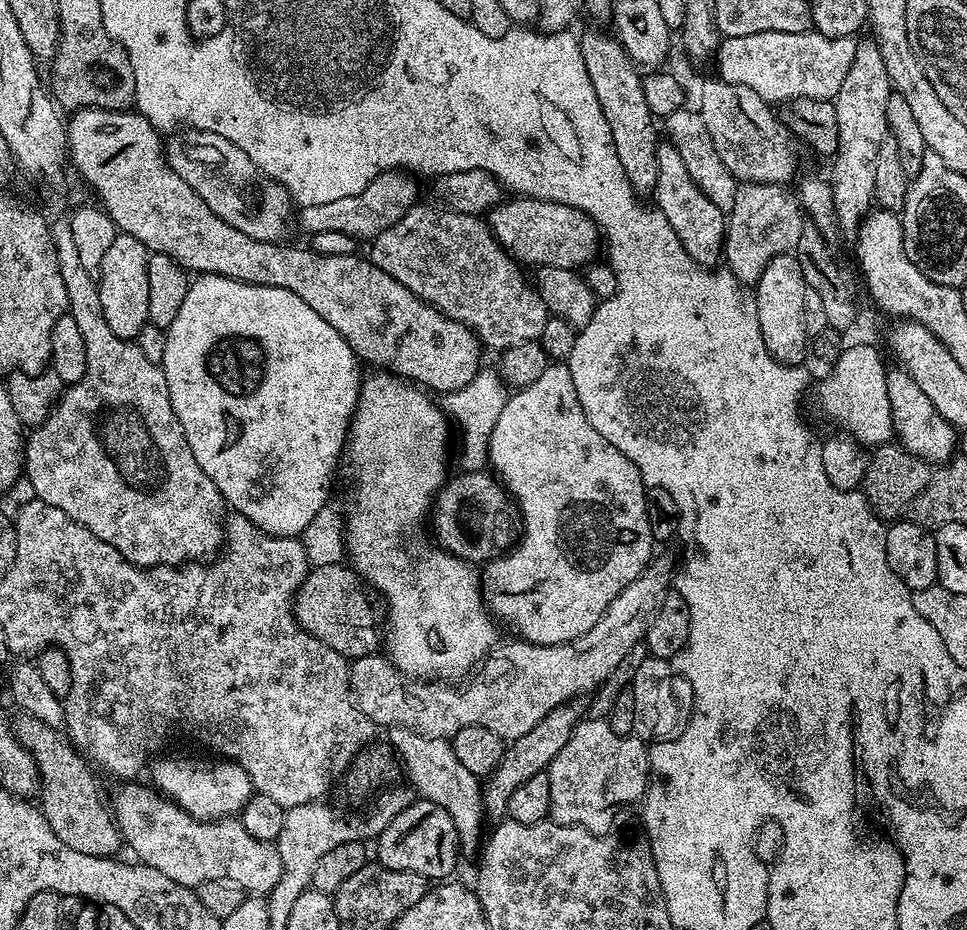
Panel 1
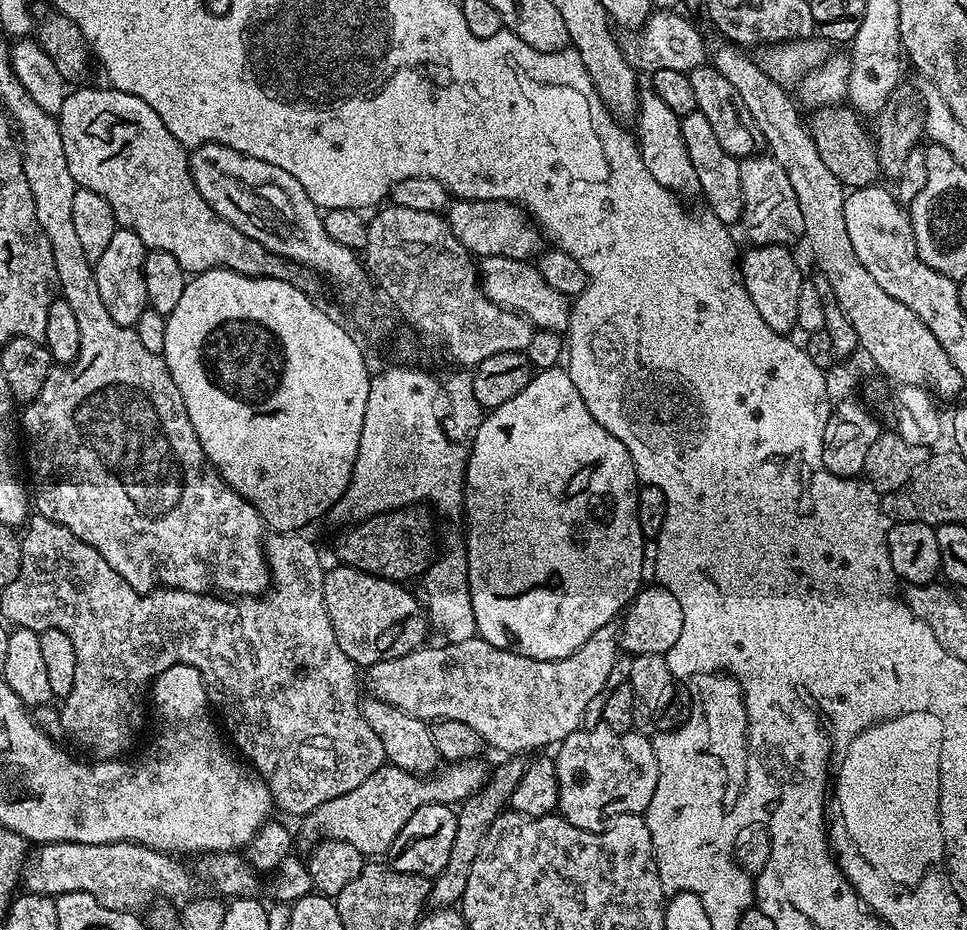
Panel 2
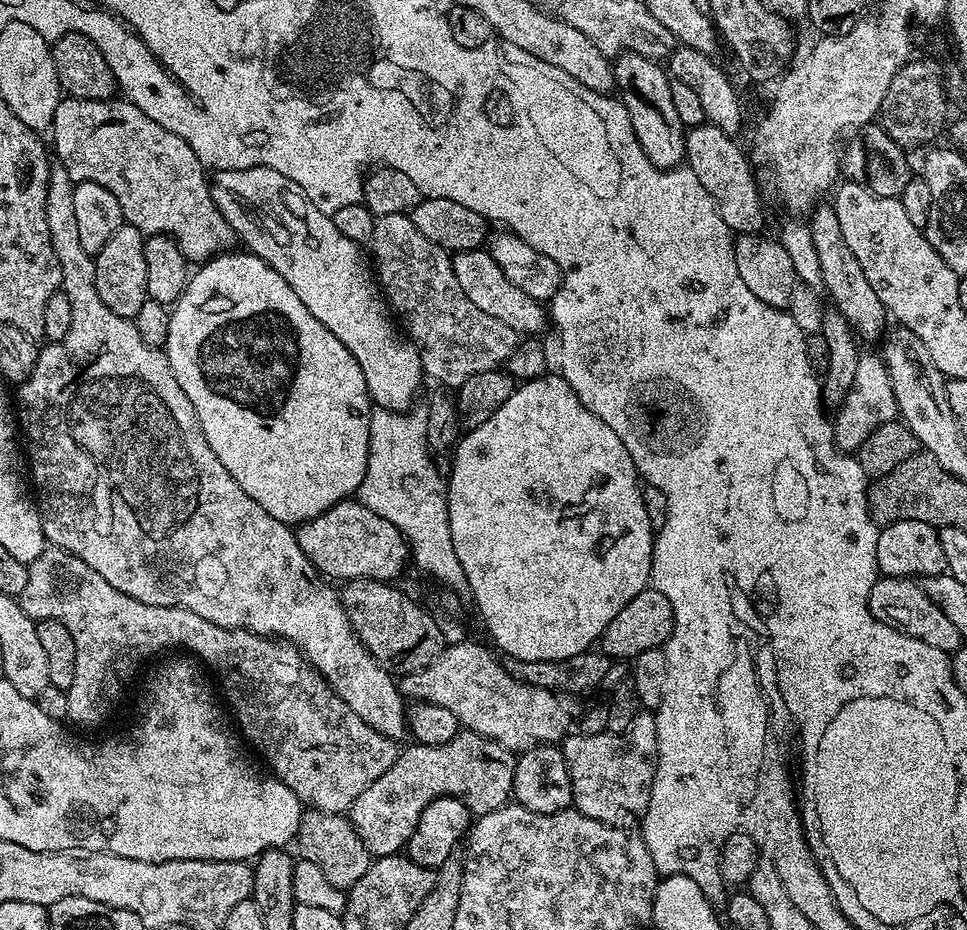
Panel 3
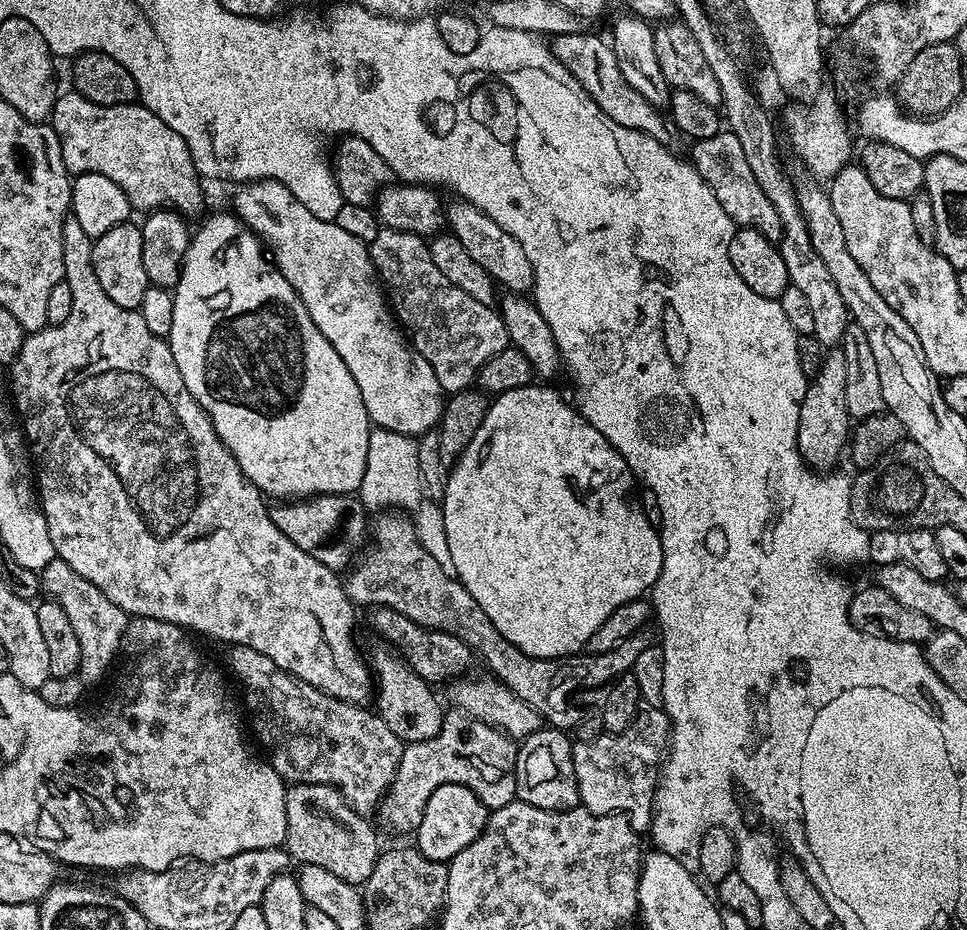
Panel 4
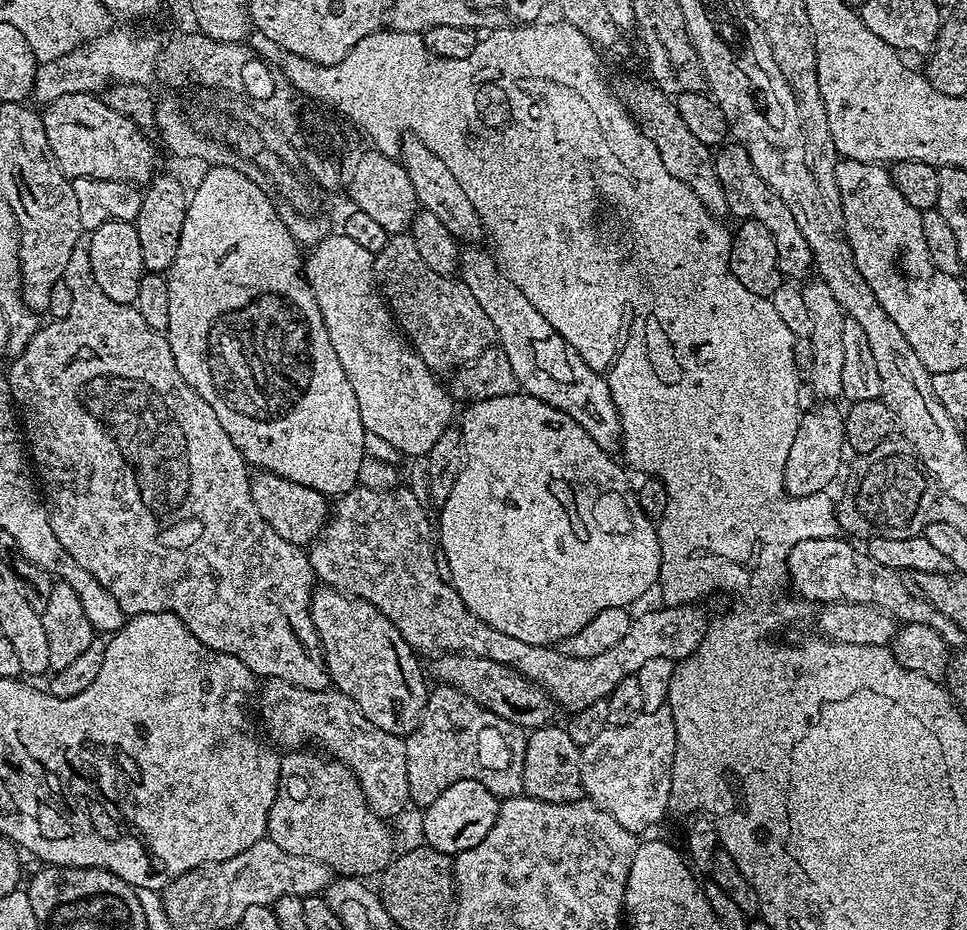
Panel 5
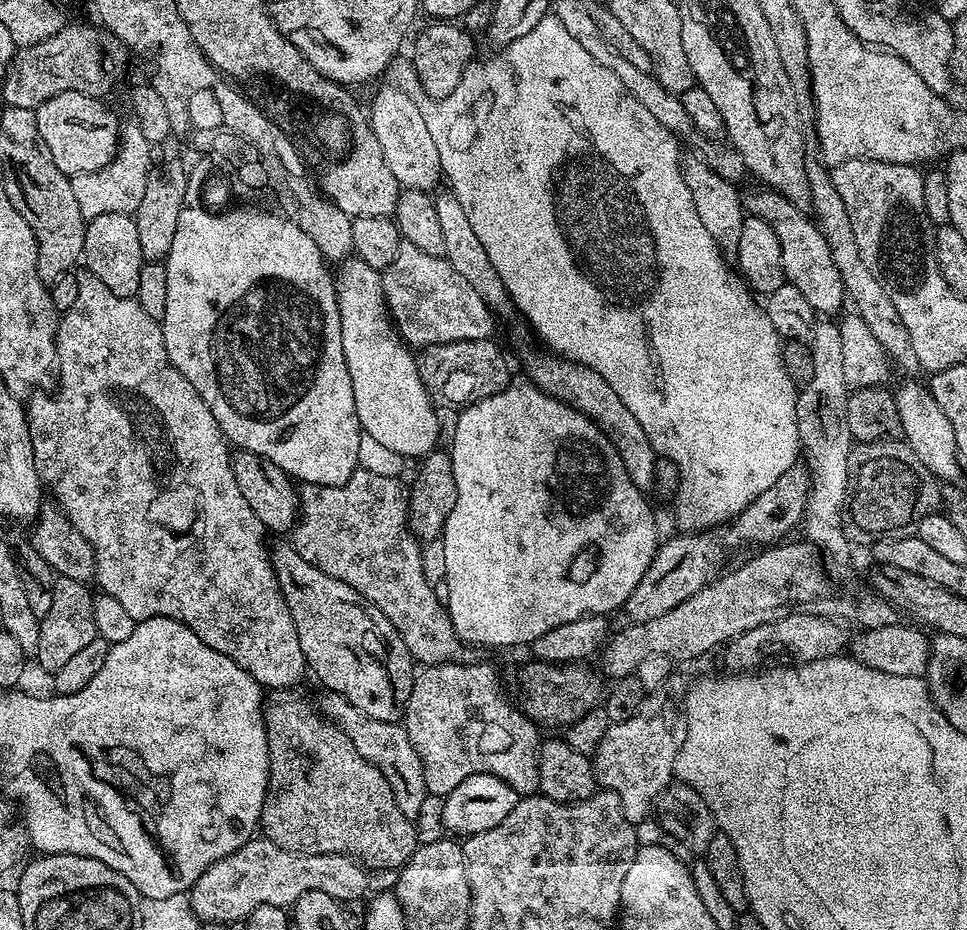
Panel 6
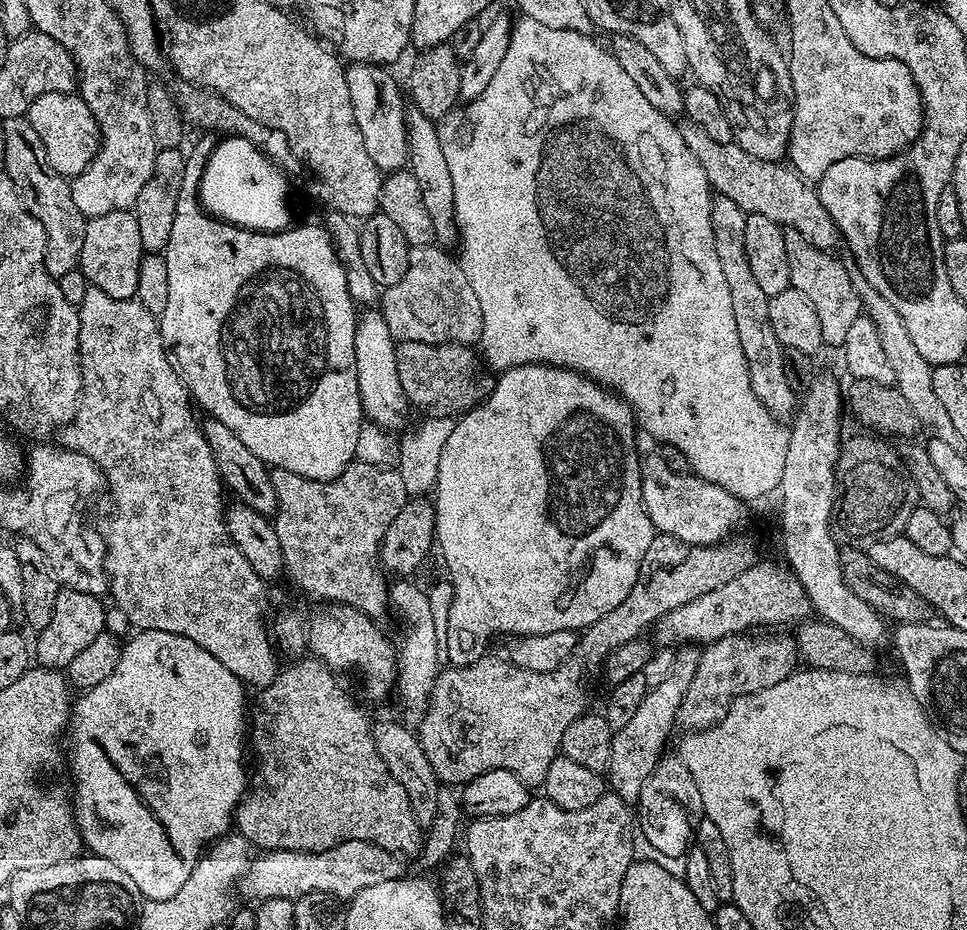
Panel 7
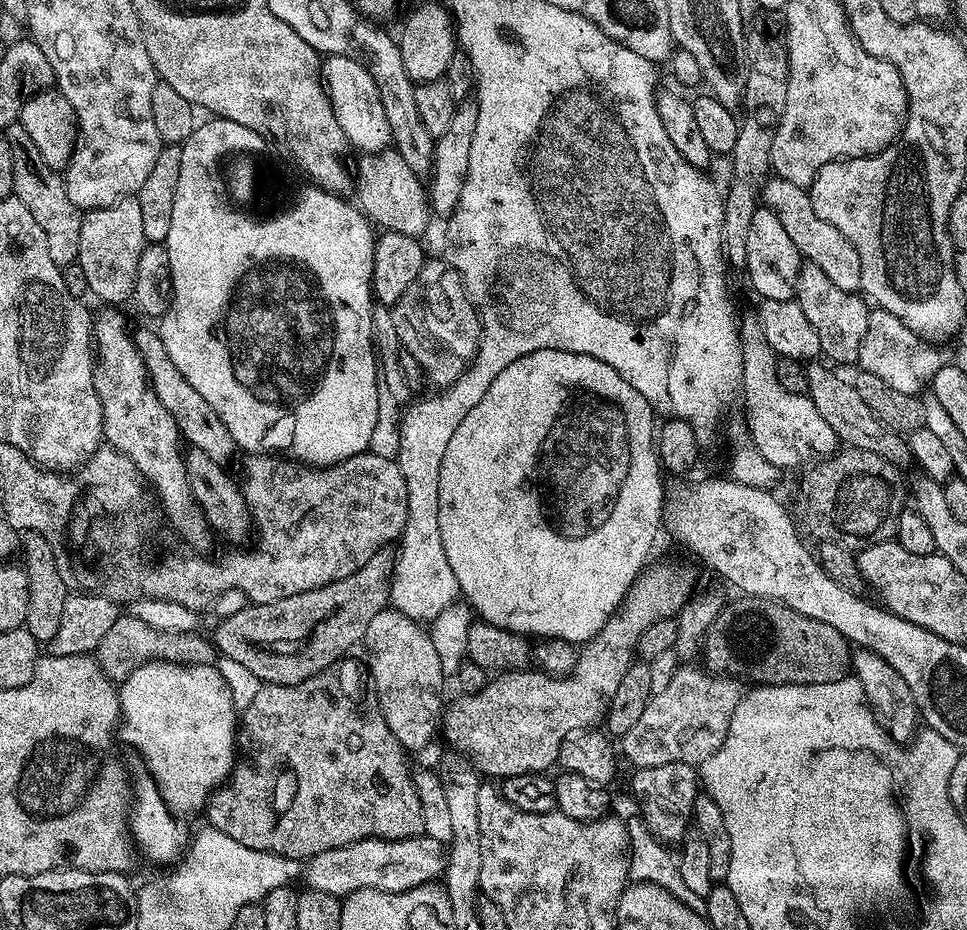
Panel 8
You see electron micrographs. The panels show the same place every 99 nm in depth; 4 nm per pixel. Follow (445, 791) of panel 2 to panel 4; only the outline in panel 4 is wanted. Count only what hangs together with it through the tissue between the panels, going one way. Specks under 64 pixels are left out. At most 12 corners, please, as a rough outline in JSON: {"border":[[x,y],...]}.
{"border":[[459,710],[404,744],[378,816],[415,833],[430,794],[516,799],[513,737]]}

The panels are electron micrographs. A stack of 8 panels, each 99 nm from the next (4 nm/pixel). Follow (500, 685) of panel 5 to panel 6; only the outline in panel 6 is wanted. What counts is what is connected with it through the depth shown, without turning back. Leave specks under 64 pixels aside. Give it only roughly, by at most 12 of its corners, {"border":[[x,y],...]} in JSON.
{"border":[[533,659],[516,672],[518,707],[567,729],[603,705],[606,680],[584,662]]}

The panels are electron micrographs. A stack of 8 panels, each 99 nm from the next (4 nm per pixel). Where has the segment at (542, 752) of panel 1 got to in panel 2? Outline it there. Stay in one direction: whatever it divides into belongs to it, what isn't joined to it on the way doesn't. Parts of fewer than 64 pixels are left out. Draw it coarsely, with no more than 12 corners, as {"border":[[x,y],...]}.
{"border":[[504,758],[456,812],[450,862],[428,904],[463,901],[482,842],[509,807],[525,761]]}

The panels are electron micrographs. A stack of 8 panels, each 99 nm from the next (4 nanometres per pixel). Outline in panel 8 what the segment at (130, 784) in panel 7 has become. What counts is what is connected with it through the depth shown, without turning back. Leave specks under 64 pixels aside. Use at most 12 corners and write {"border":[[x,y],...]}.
{"border":[[155,658],[118,688],[152,780],[130,836],[185,855],[231,776],[238,704],[210,664]]}

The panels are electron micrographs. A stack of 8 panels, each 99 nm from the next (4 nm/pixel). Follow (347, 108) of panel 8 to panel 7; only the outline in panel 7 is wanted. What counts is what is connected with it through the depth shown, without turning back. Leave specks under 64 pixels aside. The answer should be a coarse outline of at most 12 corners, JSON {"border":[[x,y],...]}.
{"border":[[381,65],[345,76],[366,154],[383,173],[408,162],[406,100]]}

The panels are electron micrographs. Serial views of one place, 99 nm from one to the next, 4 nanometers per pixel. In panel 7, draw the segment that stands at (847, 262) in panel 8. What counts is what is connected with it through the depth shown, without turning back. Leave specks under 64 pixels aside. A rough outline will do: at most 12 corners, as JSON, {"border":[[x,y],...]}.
{"border":[[692,121],[683,142],[713,193],[832,252],[841,232],[819,191],[783,163]]}

